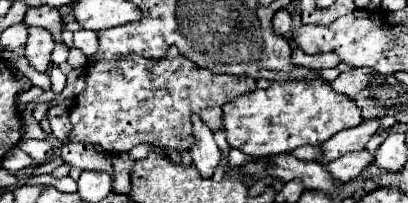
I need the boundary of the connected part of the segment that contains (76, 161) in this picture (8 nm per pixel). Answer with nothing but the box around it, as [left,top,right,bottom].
[61,141,115,177]

